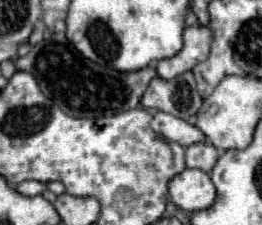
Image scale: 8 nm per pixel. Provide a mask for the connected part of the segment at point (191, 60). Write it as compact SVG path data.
M193 25L183 31L183 49L157 63L157 75L163 79L177 77L179 73L185 73L193 69L197 63L205 61L209 57L213 43L213 31L209 25Z

